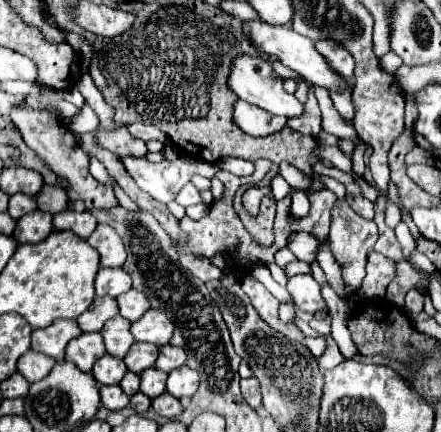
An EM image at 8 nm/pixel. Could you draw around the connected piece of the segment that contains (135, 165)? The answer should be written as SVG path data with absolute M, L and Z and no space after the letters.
M123 157L121 161L133 179L143 177L139 181L135 179L137 186L159 203L173 201L183 185L189 183L191 173L213 175L217 171L217 167L211 167L209 163L197 165L197 161L185 163L181 159L151 163L145 157Z

